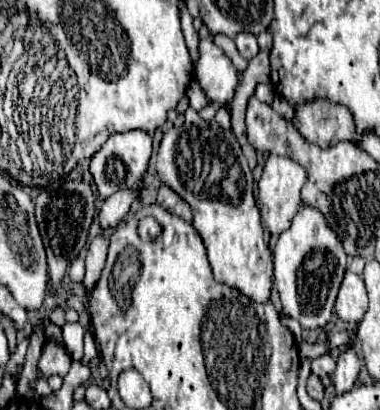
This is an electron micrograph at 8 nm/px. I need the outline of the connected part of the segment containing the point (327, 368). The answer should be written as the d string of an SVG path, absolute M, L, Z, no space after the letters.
M323 355L323 357L317 357L311 361L311 371L321 377L321 375L331 375L335 369L335 361L331 359L331 355Z

